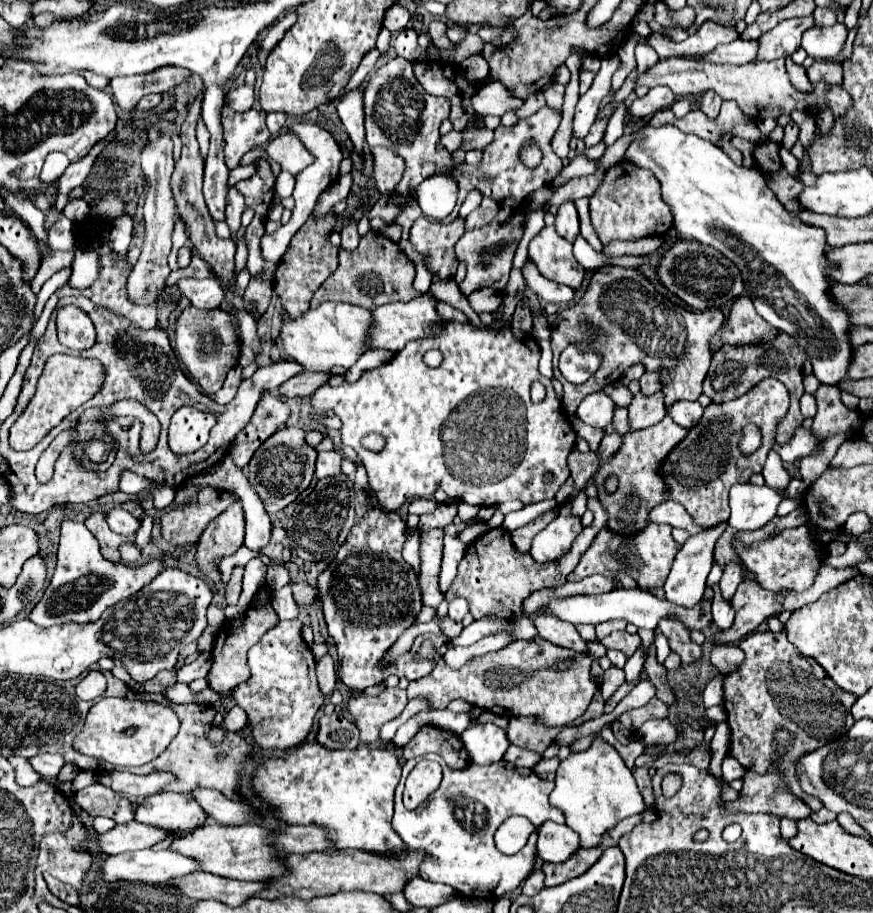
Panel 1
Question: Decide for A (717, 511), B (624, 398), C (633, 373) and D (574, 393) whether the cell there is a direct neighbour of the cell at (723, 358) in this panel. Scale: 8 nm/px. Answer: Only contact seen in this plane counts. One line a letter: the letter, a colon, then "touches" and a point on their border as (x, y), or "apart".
A: touches (752, 390)
B: apart
C: apart
D: touches (707, 372)

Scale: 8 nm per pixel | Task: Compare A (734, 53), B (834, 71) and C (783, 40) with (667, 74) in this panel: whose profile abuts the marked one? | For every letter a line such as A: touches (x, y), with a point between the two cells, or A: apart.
A: touches (727, 62)
B: touches (827, 83)
C: touches (770, 59)

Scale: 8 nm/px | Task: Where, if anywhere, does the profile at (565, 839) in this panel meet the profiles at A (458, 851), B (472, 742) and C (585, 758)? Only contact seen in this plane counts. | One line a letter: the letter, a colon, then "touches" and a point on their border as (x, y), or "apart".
A: touches (538, 831)
B: apart
C: touches (573, 831)

